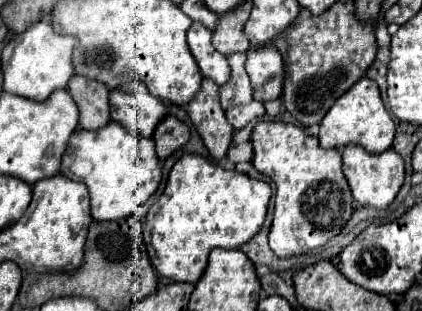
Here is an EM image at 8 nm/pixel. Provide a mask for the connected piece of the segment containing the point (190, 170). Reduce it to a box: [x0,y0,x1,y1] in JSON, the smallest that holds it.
[151,154,271,284]

